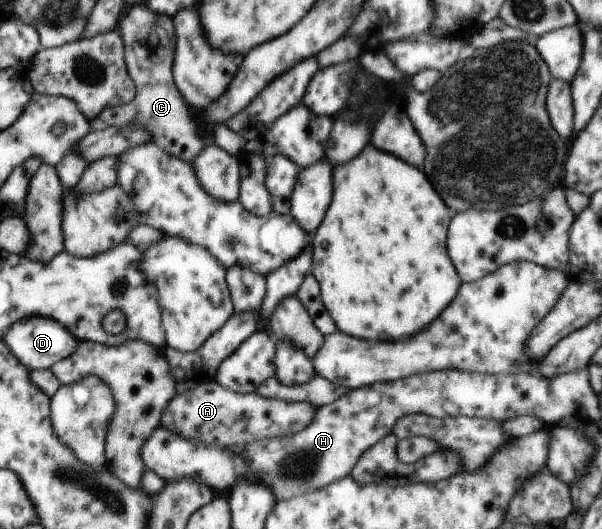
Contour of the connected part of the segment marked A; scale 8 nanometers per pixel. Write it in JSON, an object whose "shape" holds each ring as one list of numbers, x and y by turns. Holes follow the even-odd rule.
{"shape":[[214,380,199,383,193,389,176,393,163,410,159,426,179,433,185,439,200,440,204,444,218,442,222,446,230,446,232,442,234,446,240,446,253,441,296,434,312,422,317,408,309,402,272,399,262,390,254,393,237,393,224,388],[210,434,214,438,210,438]]}

